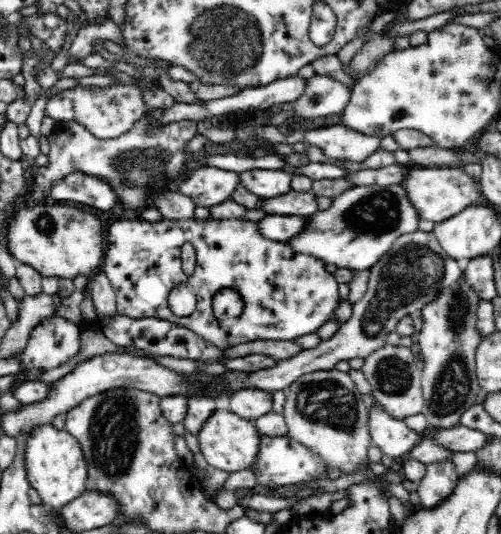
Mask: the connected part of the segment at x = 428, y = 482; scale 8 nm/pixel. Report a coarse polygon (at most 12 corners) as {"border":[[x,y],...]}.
{"border":[[452,462],[427,465],[420,507],[433,509],[459,482]]}

